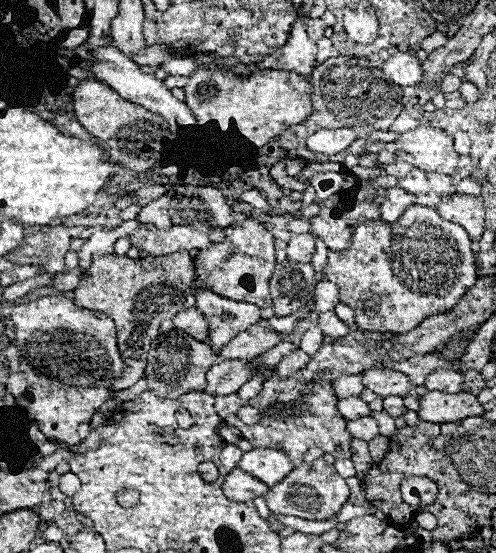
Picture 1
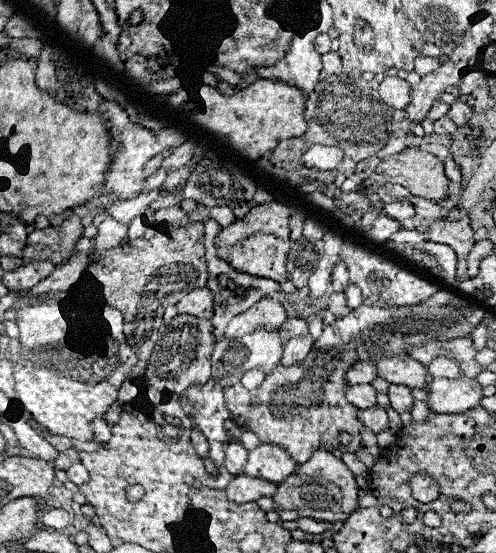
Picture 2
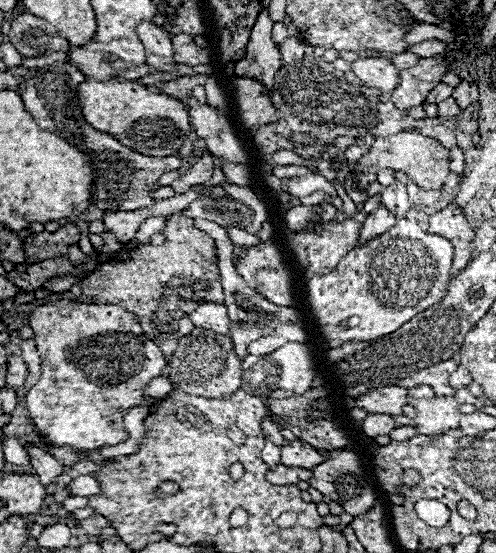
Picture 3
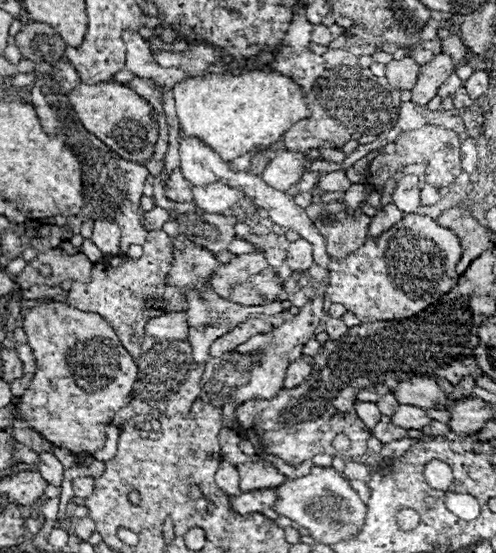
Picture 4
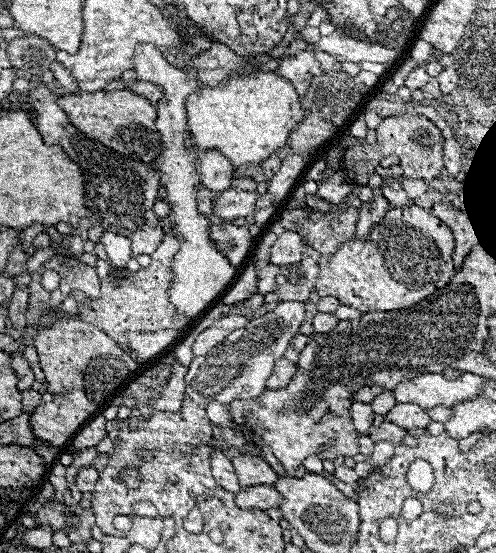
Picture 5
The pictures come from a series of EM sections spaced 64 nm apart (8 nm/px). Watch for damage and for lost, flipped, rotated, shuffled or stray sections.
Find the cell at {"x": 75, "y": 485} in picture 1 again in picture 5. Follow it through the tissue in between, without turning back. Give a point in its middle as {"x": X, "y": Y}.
{"x": 87, "y": 480}

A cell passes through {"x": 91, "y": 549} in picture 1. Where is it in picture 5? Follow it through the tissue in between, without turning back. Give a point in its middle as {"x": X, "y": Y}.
{"x": 114, "y": 548}

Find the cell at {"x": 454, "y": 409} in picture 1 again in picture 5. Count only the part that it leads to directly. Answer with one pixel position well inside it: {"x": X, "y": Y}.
{"x": 479, "y": 416}

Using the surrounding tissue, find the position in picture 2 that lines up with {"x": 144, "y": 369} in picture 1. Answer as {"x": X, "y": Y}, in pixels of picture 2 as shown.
{"x": 150, "y": 357}

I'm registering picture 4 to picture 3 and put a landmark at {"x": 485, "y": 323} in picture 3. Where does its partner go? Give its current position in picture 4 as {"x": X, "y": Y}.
{"x": 494, "y": 320}

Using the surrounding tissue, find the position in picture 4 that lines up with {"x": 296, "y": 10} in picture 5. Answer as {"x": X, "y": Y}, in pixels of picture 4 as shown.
{"x": 302, "y": 12}

